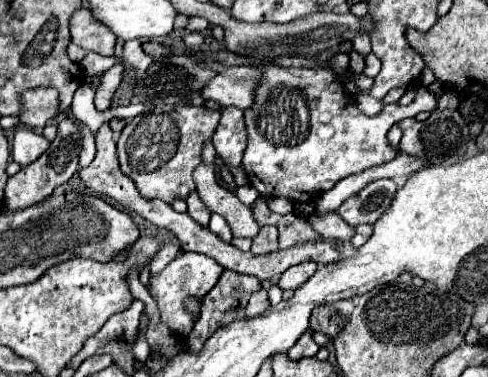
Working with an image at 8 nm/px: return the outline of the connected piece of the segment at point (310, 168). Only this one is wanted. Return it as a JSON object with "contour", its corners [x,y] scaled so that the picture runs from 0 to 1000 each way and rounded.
{"contour":[[[549,170],[533,175],[533,186],[541,196],[541,212],[525,239],[525,271],[512,292],[500,297],[508,387],[496,419],[496,446],[508,462],[508,483],[533,509],[533,520],[578,520],[598,536],[631,536],[635,525],[648,525],[660,509],[676,504],[705,467],[799,430],[816,408],[816,398],[799,387],[791,366],[799,334],[828,313],[852,308],[857,297],[885,297],[893,286],[893,260],[873,233],[861,233],[844,276],[795,276],[775,308],[758,313],[738,297],[721,265],[713,265],[701,223],[676,180],[570,180],[561,170]]]}

